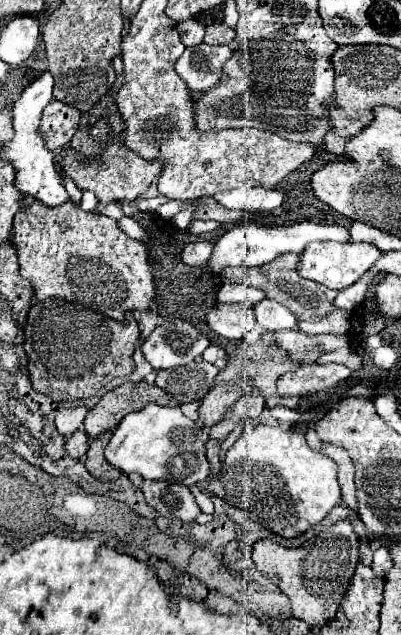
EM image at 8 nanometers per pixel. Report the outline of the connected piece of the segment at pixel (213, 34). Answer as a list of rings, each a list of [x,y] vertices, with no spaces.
[[[211,24],[207,26],[207,34],[205,34],[205,42],[207,44],[231,44],[235,40],[235,30],[227,28],[225,24]]]

